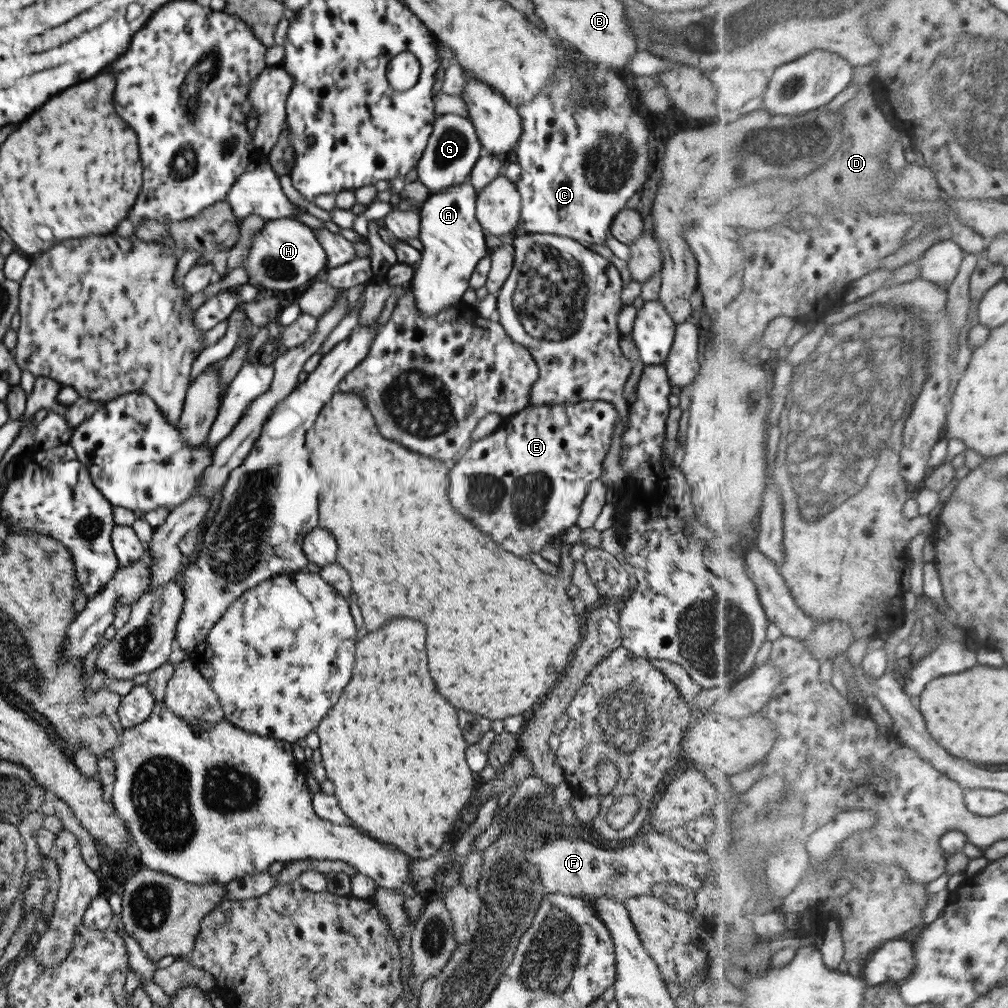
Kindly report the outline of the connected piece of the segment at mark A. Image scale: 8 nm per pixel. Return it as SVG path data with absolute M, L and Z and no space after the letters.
M463 180L461 184L445 188L427 198L418 206L422 244L420 260L413 266L409 291L415 298L415 306L423 316L435 316L441 308L461 302L469 277L480 258L487 254L482 227L475 218L476 191Z

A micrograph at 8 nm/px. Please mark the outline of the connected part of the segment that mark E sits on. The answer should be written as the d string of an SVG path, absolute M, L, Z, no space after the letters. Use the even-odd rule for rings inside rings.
M598 400L528 405L519 412L501 417L499 426L491 434L466 444L451 463L449 504L477 530L485 532L501 550L528 560L528 554L538 553L551 536L560 536L575 525L589 482L601 474L601 462L611 446L617 418L611 403Z

